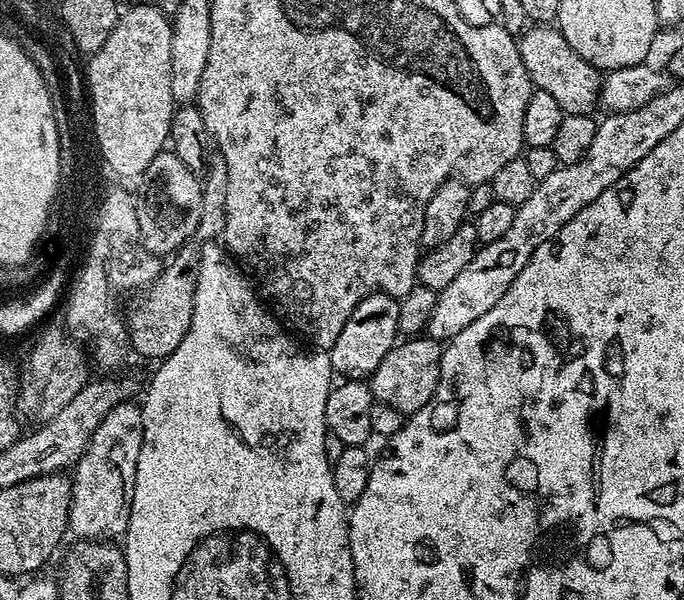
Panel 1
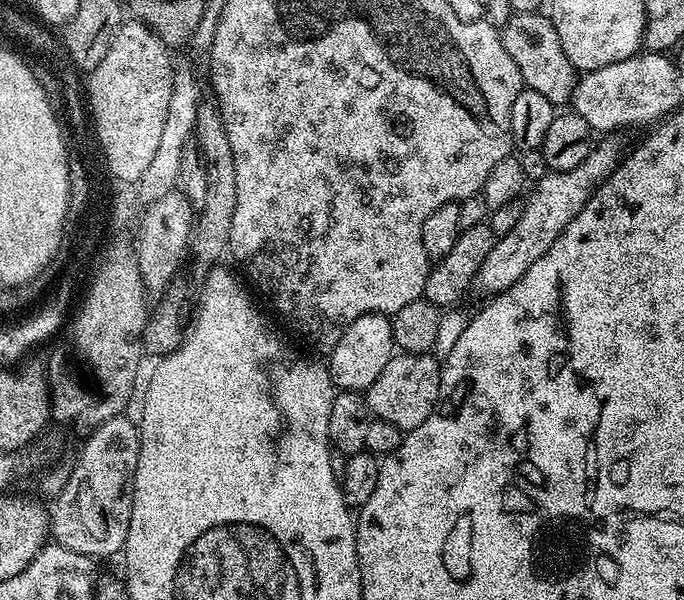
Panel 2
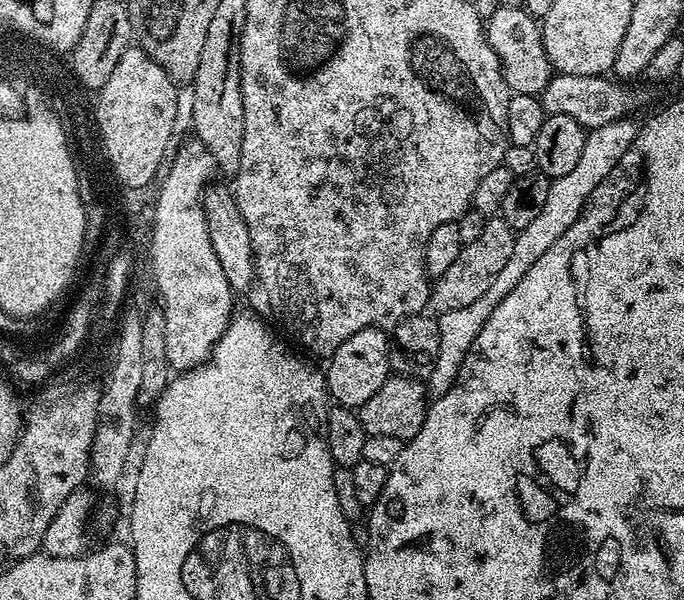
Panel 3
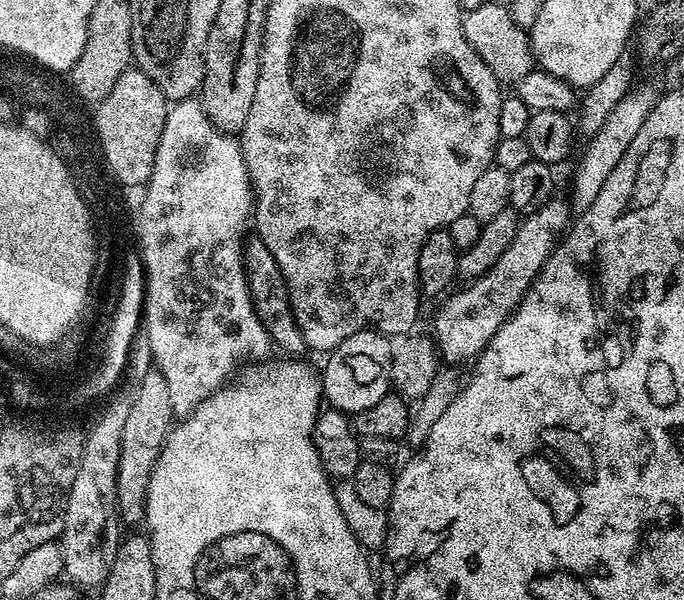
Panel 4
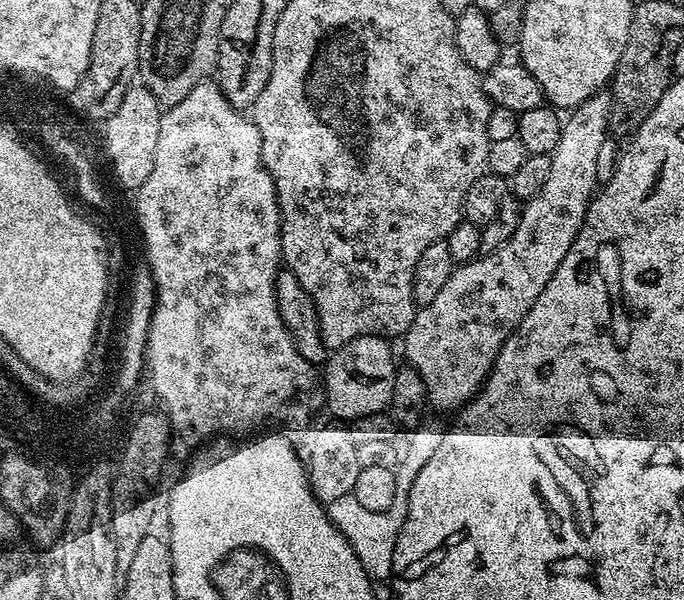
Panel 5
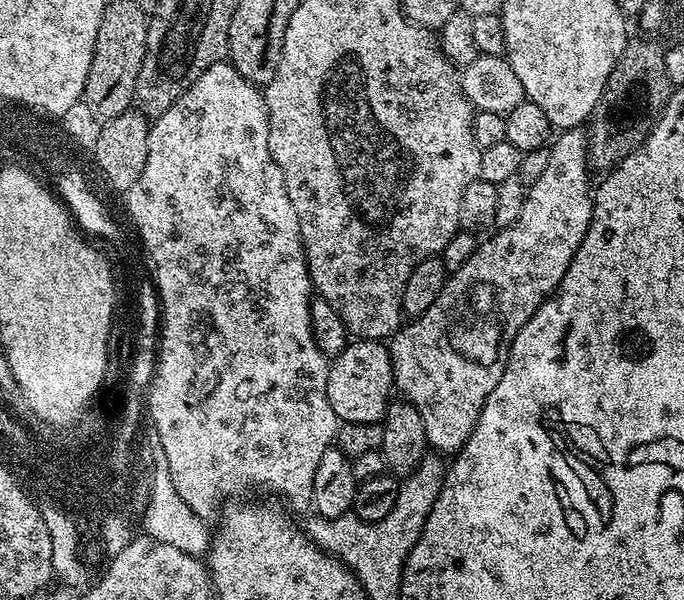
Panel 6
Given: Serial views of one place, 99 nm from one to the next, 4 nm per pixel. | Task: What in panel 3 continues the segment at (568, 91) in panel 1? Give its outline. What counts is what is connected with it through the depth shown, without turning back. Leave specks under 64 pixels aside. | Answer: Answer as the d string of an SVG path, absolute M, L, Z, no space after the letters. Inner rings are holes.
M500 6L486 20L486 31L494 54L498 54L498 62L502 66L502 74L506 78L509 93L539 96L544 92L552 80L554 69L546 54L541 21L531 16L525 7Z

